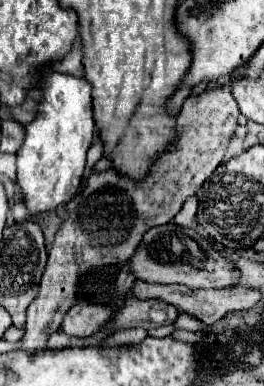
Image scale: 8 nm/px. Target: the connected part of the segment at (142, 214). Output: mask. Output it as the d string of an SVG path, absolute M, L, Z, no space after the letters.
M248 64L238 66L238 68L230 74L230 78L228 78L228 82L226 82L224 86L214 86L214 88L208 88L208 90L200 90L198 94L192 94L190 98L184 100L184 106L182 106L180 116L178 116L178 132L180 132L180 138L176 140L176 144L172 146L170 152L162 154L162 156L154 162L154 166L152 166L152 174L150 174L144 182L134 182L134 180L128 180L128 178L120 178L114 170L110 170L110 172L100 172L100 174L90 174L84 192L76 194L74 200L68 204L68 208L70 208L70 216L62 222L62 226L60 226L60 230L58 230L58 234L56 234L54 246L52 246L52 250L50 250L50 254L48 254L48 264L46 264L46 270L44 270L44 276L42 276L40 294L38 294L38 298L36 298L36 300L30 304L30 308L28 308L28 320L26 320L26 326L24 326L24 328L26 328L26 334L24 334L24 338L20 340L20 342L22 342L20 348L24 348L24 350L42 350L42 348L46 348L46 340L48 340L48 336L60 328L60 324L62 324L66 312L76 304L76 292L78 292L78 278L80 278L80 274L84 274L84 272L88 272L90 268L96 268L96 266L118 266L118 264L128 262L128 258L134 254L134 250L136 250L138 244L142 242L146 230L150 230L150 228L154 228L154 226L164 226L164 224L168 224L168 222L180 212L180 208L184 206L184 202L186 202L190 196L196 194L196 190L206 182L206 178L212 176L214 168L224 160L224 152L226 152L226 148L228 148L228 142L230 142L230 138L234 136L234 130L236 130L236 126L238 126L238 116L240 116L240 114L238 114L238 104L234 102L234 96L232 96L232 92L230 92L230 84L236 82L238 78L244 78L244 76L246 76L246 70L248 70L246 66L248 66Z

